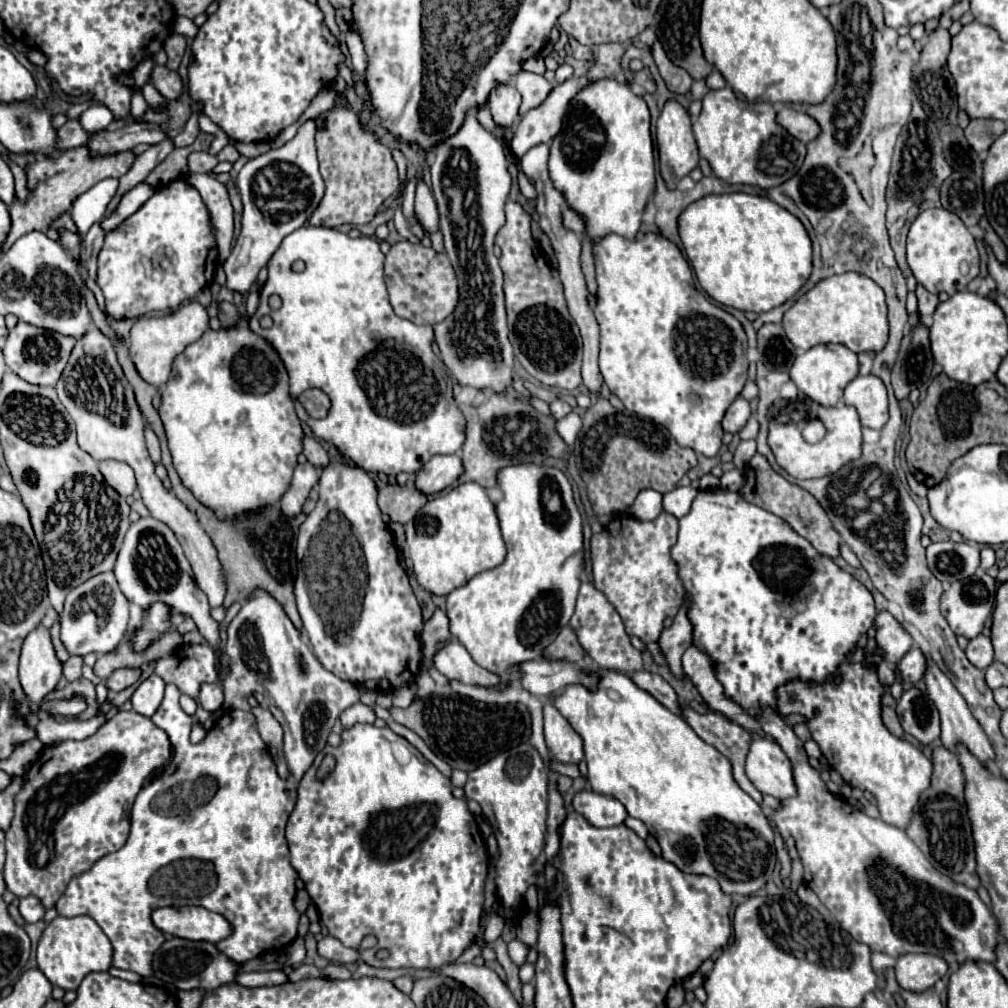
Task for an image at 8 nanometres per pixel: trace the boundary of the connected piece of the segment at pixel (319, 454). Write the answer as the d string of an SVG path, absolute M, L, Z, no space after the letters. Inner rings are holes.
M305 437L305 447L303 447L305 457L309 459L309 463L313 463L319 469L325 469L331 463L329 453L313 439L313 437Z

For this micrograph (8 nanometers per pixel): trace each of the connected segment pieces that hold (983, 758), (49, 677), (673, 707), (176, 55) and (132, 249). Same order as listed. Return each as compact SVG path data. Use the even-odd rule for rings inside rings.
M929 659L929 669L925 673L925 683L927 683L927 695L933 699L933 703L939 709L939 717L941 717L941 741L947 749L957 753L957 743L965 745L985 767L989 765L989 761L995 759L995 753L991 749L991 743L987 739L987 735L983 733L983 729L979 729L979 721L975 721L975 717L971 717L971 711L967 707L967 703L963 701L961 693L953 687L953 683L945 677L945 673L941 673L941 669Z
M37 627L27 635L19 663L19 681L27 693L27 701L31 705L41 703L55 689L61 671L63 665L55 657L49 629Z
M635 671L631 673L633 681L645 689L647 693L651 693L661 705L665 705L671 713L683 717L683 711L681 711L681 705L679 705L679 699L677 699L677 693L673 691L673 687L661 677L661 675L653 675L653 673L647 673L647 671Z
M171 33L163 47L167 51L167 67L171 71L177 71L179 65L181 65L183 53L185 53L185 37L183 35L177 35L177 33Z
M175 179L169 185L163 185L155 195L123 225L107 233L105 243L99 253L97 285L105 295L105 311L113 319L139 317L147 311L159 311L167 307L179 307L181 301L193 299L199 289L211 285L217 267L217 243L209 227L209 213L199 197L199 193L187 185L183 179Z

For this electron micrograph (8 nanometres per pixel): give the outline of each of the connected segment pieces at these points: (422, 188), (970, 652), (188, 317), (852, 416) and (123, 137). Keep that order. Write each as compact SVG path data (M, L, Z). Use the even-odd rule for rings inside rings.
M417 181L417 195L415 195L415 213L421 219L423 227L433 233L437 231L439 225L439 215L437 215L437 203L431 195L431 189L425 185L425 181Z
M977 635L975 639L971 639L965 653L967 653L967 659L977 669L987 669L995 659L993 643L991 643L991 637L987 637L987 635Z
M197 301L187 303L185 307L177 309L171 315L165 317L145 317L139 319L133 327L131 327L131 335L129 335L129 353L131 359L137 367L137 373L151 385L161 387L167 383L169 379L169 371L171 371L171 363L173 359L183 353L183 349L191 343L195 343L205 329L209 329L209 315L205 311L205 307Z
M807 397L773 405L773 415L769 421L769 447L777 463L795 479L815 479L837 473L843 465L857 461L861 457L861 443L863 443L861 423L859 415L855 413L855 407L849 405L823 407ZM811 419L819 419L827 429L827 435L815 445L807 443L801 435L805 423Z
M139 121L129 123L123 129L117 131L99 131L89 139L91 155L107 155L107 153L119 153L125 149L133 149L139 143L157 145L165 139L165 129L157 123Z

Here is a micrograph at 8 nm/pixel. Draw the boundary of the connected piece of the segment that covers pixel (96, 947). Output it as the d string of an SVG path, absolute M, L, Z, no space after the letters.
M59 915L41 933L39 947L37 947L37 967L51 981L51 985L57 985L69 991L69 989L77 989L87 973L109 971L111 955L113 955L113 947L107 935L91 917L85 917L85 915L61 917Z

